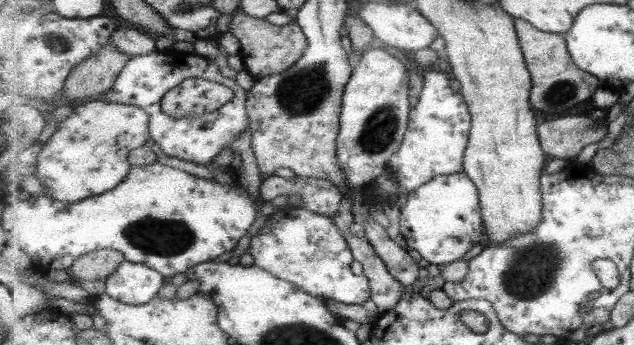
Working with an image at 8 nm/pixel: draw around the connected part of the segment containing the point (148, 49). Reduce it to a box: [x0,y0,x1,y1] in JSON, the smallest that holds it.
[111,25,157,55]

